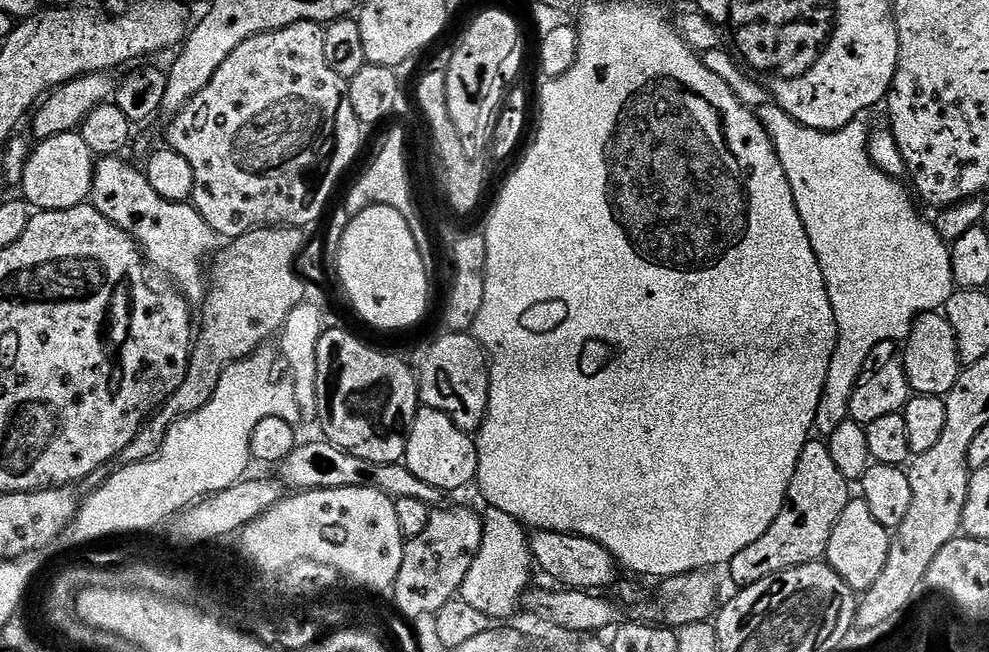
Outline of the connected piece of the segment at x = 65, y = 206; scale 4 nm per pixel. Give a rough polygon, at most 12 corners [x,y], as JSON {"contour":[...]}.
{"contour":[[79,131],[39,141],[19,191],[33,209],[92,195],[94,157]]}

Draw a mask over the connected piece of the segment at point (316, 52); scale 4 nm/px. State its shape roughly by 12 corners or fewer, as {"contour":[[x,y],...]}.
{"contour":[[303,20],[246,38],[167,147],[231,242],[307,229],[360,152]]}

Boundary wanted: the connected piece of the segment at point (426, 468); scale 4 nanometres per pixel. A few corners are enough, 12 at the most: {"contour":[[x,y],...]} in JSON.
{"contour":[[417,407],[402,463],[441,494],[475,481],[476,442]]}

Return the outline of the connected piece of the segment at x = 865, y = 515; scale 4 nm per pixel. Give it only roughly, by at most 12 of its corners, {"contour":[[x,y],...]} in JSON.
{"contour":[[849,499],[826,563],[863,594],[886,566],[889,529]]}

